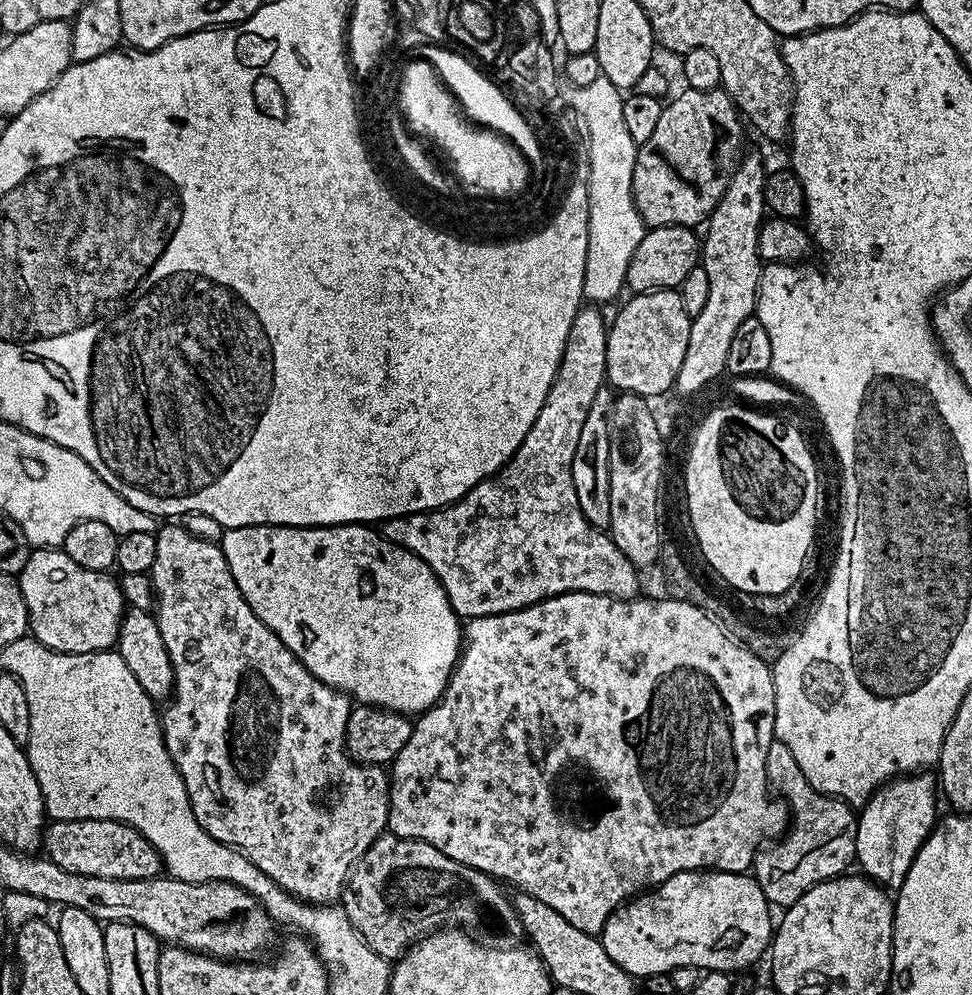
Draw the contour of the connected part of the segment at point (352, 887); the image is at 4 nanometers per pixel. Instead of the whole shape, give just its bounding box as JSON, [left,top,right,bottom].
[342,834,516,962]

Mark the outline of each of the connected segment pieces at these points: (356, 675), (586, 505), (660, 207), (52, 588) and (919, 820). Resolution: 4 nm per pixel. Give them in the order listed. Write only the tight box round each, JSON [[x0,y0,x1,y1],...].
[[218,524,462,714],[572,386,614,529],[632,87,745,229],[18,548,126,652],[856,774,938,890]]

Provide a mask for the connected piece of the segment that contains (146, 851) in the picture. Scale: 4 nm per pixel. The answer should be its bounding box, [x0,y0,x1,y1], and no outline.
[42,820,162,880]

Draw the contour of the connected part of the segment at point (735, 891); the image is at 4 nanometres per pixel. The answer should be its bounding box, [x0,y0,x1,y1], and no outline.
[599,870,774,978]

